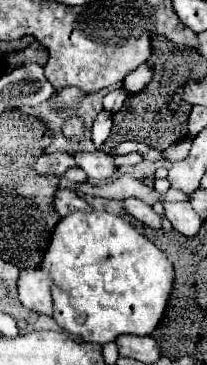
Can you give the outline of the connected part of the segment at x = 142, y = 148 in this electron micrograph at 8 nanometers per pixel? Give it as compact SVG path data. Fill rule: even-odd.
M139 144L137 152L139 152L145 160L149 160L149 162L165 160L165 158L163 158L163 150L159 150L159 148L151 148L151 146L145 146L145 144Z

